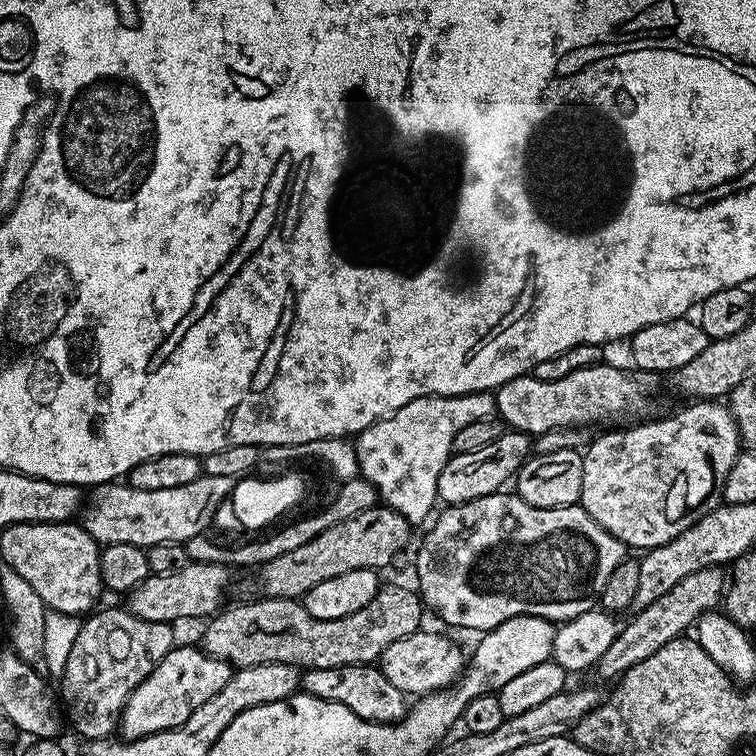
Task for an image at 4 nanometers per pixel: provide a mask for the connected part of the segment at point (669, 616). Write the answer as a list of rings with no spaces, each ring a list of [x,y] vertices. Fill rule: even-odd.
[[[723,567],[694,570],[694,574],[686,574],[674,590],[666,590],[662,598],[650,602],[650,606],[639,609],[636,617],[628,625],[621,627],[616,633],[614,642],[606,649],[606,654],[594,665],[594,673],[602,680],[619,679],[626,670],[630,670],[638,662],[650,658],[654,650],[658,650],[666,642],[679,640],[684,632],[693,627],[694,621],[701,614],[713,611],[721,603],[726,587],[726,572]]]

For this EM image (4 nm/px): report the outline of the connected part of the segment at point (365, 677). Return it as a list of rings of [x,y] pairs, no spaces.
[[[351,664],[333,668],[309,668],[303,673],[302,688],[307,695],[322,698],[326,702],[338,702],[346,706],[358,718],[375,724],[394,724],[404,718],[410,707],[409,697],[394,682],[386,679],[379,667],[372,664]]]

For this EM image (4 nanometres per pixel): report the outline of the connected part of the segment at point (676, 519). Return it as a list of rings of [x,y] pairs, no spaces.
[[[702,400],[685,404],[688,405],[681,412],[674,413],[673,416],[664,416],[661,420],[648,420],[645,424],[624,428],[621,432],[608,432],[605,436],[598,437],[597,440],[595,437],[583,453],[584,465],[582,466],[582,490],[580,491],[579,505],[586,510],[586,514],[590,514],[590,518],[594,518],[594,522],[598,522],[598,526],[605,528],[611,536],[618,538],[620,543],[629,549],[647,550],[670,543],[674,538],[678,538],[678,534],[682,534],[682,530],[686,530],[691,524],[698,522],[703,512],[713,512],[715,508],[720,507],[724,499],[726,474],[730,474],[730,466],[734,466],[737,456],[742,451],[742,441],[740,432],[736,429],[736,419],[732,417],[731,411],[725,405],[724,408],[720,405],[723,404],[720,402]]]

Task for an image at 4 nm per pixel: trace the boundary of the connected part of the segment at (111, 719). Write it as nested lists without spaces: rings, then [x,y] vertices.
[[[124,606],[102,608],[93,611],[81,623],[78,638],[74,638],[74,648],[70,650],[70,658],[66,662],[66,670],[59,681],[60,688],[58,684],[58,696],[66,709],[67,723],[69,720],[88,742],[111,737],[117,731],[120,711],[126,706],[128,696],[152,673],[154,668],[158,666],[158,662],[162,662],[162,658],[166,658],[168,651],[174,647],[172,624],[143,620],[129,612]]]

